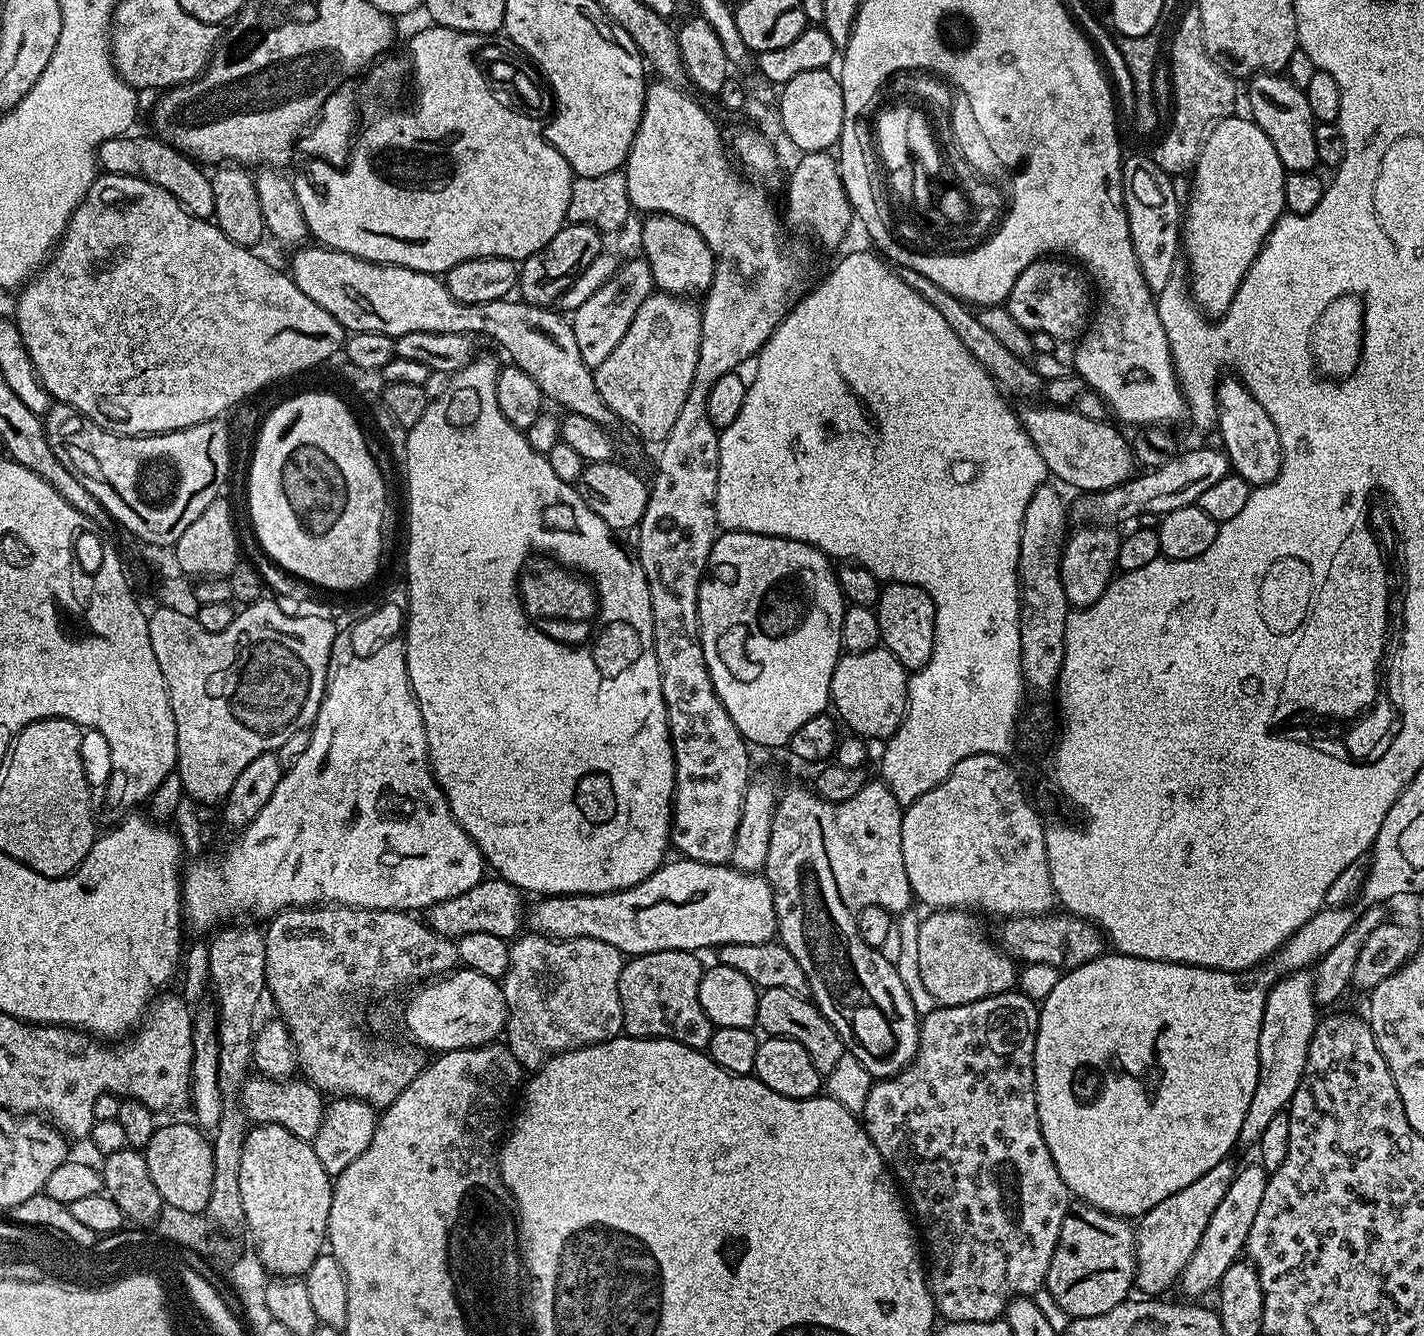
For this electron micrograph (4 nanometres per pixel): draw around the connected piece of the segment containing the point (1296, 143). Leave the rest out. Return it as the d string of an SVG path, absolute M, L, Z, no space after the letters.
M1265 70L1249 79L1248 108L1250 118L1274 142L1274 150L1278 150L1278 158L1282 158L1282 166L1288 172L1311 172L1320 164L1318 149L1314 147L1314 130L1317 121L1312 118L1310 102L1304 89L1289 80L1287 75Z

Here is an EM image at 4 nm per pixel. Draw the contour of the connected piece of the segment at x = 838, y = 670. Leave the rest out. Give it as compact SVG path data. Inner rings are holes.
M883 646L870 651L843 653L835 664L830 688L831 707L849 733L869 741L887 741L898 730L908 708L908 670L898 662L897 656Z

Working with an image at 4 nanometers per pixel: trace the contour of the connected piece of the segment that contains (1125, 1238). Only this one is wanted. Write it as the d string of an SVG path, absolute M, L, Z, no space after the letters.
M1073 1203L1066 1218L1062 1218L1060 1243L1054 1250L1046 1281L1046 1292L1052 1295L1055 1307L1061 1308L1068 1318L1106 1314L1106 1310L1114 1310L1114 1306L1129 1299L1131 1292L1128 1291L1133 1291L1135 1283L1136 1234L1133 1225L1125 1217L1112 1216L1109 1212L1098 1210L1093 1204Z

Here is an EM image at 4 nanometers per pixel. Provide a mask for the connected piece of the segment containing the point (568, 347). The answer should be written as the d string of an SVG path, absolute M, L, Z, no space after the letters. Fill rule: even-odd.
M323 246L301 247L293 251L292 280L310 298L310 302L318 302L326 314L330 314L349 333L377 332L390 337L402 334L477 334L493 336L504 347L515 367L526 370L534 382L543 390L545 397L556 404L561 404L564 410L574 414L586 414L586 418L594 418L594 422L605 426L617 423L616 415L602 402L602 394L598 394L598 386L593 369L582 362L582 354L578 351L578 342L574 339L574 330L571 323L559 311L551 307L539 308L533 304L525 304L519 298L505 298L494 302L478 302L477 304L463 304L450 294L447 283L439 275L431 272L410 270L406 266L393 264L375 264L345 252L336 252L332 248Z

